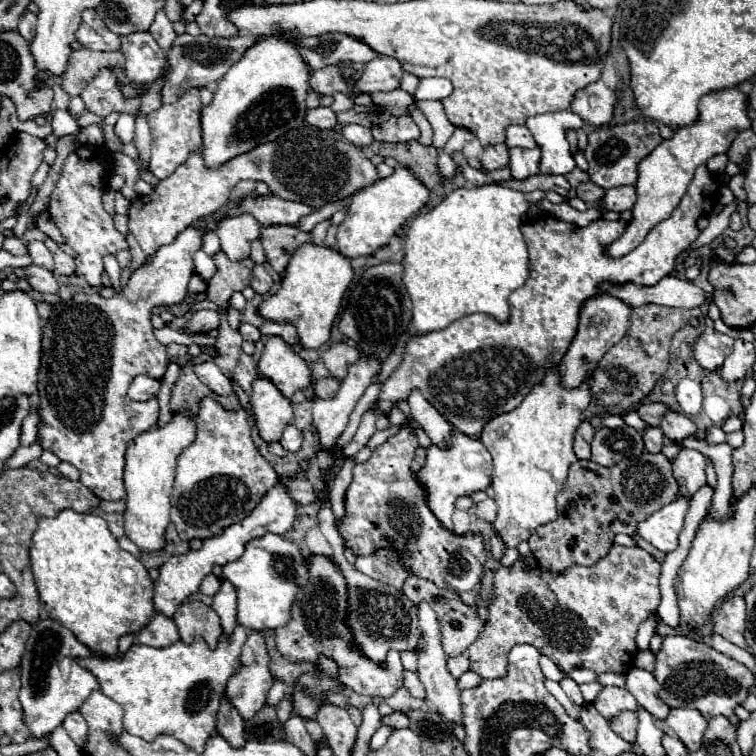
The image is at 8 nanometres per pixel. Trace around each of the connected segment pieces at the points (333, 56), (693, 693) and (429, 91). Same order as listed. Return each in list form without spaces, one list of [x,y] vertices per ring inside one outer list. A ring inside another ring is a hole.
[[[322,34],[298,40],[298,44],[302,58],[312,70],[346,60],[366,64],[378,56],[366,42],[360,42],[348,34]]]
[[[666,636],[662,642],[662,648],[656,656],[656,670],[654,670],[654,678],[660,682],[662,690],[660,690],[660,698],[670,706],[670,708],[696,708],[702,712],[704,718],[712,718],[712,716],[726,716],[732,718],[734,716],[734,708],[740,706],[746,696],[750,694],[750,688],[754,686],[754,674],[740,662],[716,652],[710,644],[704,642],[696,642],[692,638],[686,636]]]
[[[422,78],[414,98],[415,100],[438,100],[442,101],[452,94],[452,82],[448,78]],[[424,92],[424,94],[420,94]]]

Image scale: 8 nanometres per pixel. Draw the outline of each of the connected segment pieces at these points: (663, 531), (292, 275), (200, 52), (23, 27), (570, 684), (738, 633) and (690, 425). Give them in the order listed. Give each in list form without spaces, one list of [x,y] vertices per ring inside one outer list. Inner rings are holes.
[[[680,496],[676,502],[654,512],[646,522],[638,524],[638,534],[654,544],[662,552],[674,552],[678,548],[678,534],[684,528],[684,516],[690,508],[690,496]]]
[[[308,242],[294,252],[282,276],[280,290],[260,304],[260,314],[272,322],[294,324],[300,334],[300,344],[304,348],[318,348],[330,338],[330,328],[338,316],[342,296],[348,290],[352,278],[354,270],[350,266],[350,258],[328,246]]]
[[[182,34],[176,36],[170,52],[168,52],[168,64],[170,72],[164,80],[164,90],[162,90],[162,100],[164,104],[176,102],[180,96],[184,96],[190,88],[202,88],[202,86],[212,86],[218,82],[232,64],[240,60],[240,56],[256,42],[254,36],[236,36],[236,38],[208,38],[204,34],[200,36],[190,36]]]
[[[26,12],[20,20],[20,26],[18,26],[18,32],[22,34],[24,40],[32,42],[34,40],[34,28],[36,28],[36,16],[32,12]]]
[[[564,678],[562,682],[560,682],[560,686],[562,686],[562,690],[568,694],[569,698],[578,704],[578,700],[583,700],[583,696],[580,692],[579,685],[572,680],[572,678]]]
[[[728,596],[720,608],[714,612],[714,632],[730,640],[732,644],[750,650],[744,640],[744,626],[746,626],[746,608],[744,598],[740,596]]]
[[[668,412],[660,428],[670,440],[684,440],[696,434],[696,424],[686,414],[678,414],[678,412]]]

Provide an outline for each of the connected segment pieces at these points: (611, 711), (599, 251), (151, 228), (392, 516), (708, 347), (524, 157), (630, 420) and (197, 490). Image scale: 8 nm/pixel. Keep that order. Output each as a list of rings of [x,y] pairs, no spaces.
[[[618,686],[602,688],[602,692],[594,700],[594,706],[606,720],[622,710],[638,710],[636,698],[626,688],[618,688]]]
[[[700,166],[694,174],[694,180],[688,186],[688,192],[684,194],[682,202],[672,212],[672,216],[666,218],[664,222],[656,224],[648,232],[644,242],[636,250],[628,252],[622,258],[612,258],[608,254],[608,246],[616,238],[620,238],[622,230],[626,230],[628,222],[624,222],[624,220],[610,222],[610,220],[598,218],[582,228],[582,226],[574,226],[574,224],[568,224],[568,222],[548,216],[548,218],[542,218],[532,224],[528,224],[528,222],[522,224],[520,230],[522,230],[522,236],[528,246],[532,268],[530,268],[530,278],[524,282],[524,286],[520,286],[518,290],[514,290],[510,294],[512,316],[506,322],[498,322],[496,318],[492,318],[488,314],[470,314],[470,316],[464,316],[464,318],[452,322],[446,330],[430,332],[430,334],[422,334],[422,336],[412,336],[404,346],[404,358],[402,358],[400,366],[382,384],[380,394],[372,406],[380,414],[388,416],[390,410],[398,402],[406,400],[410,396],[410,392],[416,388],[456,430],[460,430],[462,434],[468,434],[470,438],[480,436],[482,428],[494,416],[514,410],[524,400],[524,396],[536,384],[540,384],[544,380],[546,372],[560,364],[560,358],[566,354],[566,350],[576,334],[580,308],[588,298],[602,294],[600,284],[604,284],[604,282],[610,282],[610,284],[632,282],[636,286],[654,286],[664,276],[672,274],[676,256],[682,250],[686,250],[700,234],[696,220],[704,212],[712,212],[712,206],[718,196],[716,192],[718,192],[718,182],[716,182],[714,174],[710,174],[706,166]]]
[[[314,126],[290,130],[278,140],[260,144],[248,154],[240,154],[218,168],[204,166],[200,150],[194,150],[188,156],[188,162],[180,164],[174,174],[160,180],[150,194],[132,200],[132,206],[128,210],[128,228],[138,240],[140,248],[146,252],[148,260],[152,260],[154,252],[160,246],[170,244],[184,228],[192,226],[198,218],[212,216],[216,210],[226,206],[230,202],[230,190],[240,180],[262,180],[278,198],[320,208],[328,202],[346,198],[374,184],[378,180],[378,172],[358,146],[342,140],[332,130],[318,130]]]
[[[404,428],[392,438],[388,438],[382,446],[378,446],[374,454],[370,456],[370,460],[354,466],[354,480],[346,492],[346,516],[340,522],[338,530],[342,538],[346,540],[344,544],[350,546],[356,556],[372,554],[376,548],[382,548],[382,546],[392,546],[400,554],[402,564],[414,576],[432,580],[436,586],[456,592],[466,604],[476,604],[480,600],[480,576],[482,576],[484,562],[486,562],[486,550],[482,544],[482,536],[480,534],[476,536],[452,534],[446,528],[442,528],[440,522],[434,518],[434,514],[426,506],[424,488],[416,482],[416,476],[410,470],[410,462],[412,462],[416,448],[418,448],[416,436]]]
[[[708,320],[704,334],[694,342],[694,356],[702,368],[718,370],[724,358],[732,352],[732,344],[734,344],[734,338],[722,332],[716,332]]]
[[[510,148],[510,172],[512,178],[524,180],[534,174],[538,174],[538,160],[540,160],[540,148]]]
[[[630,410],[628,414],[624,414],[624,420],[626,420],[628,426],[632,426],[632,428],[636,428],[636,430],[640,430],[640,432],[644,432],[646,428],[650,428],[650,426],[636,414],[636,410]]]
[[[202,398],[198,404],[198,412],[194,416],[196,422],[196,440],[180,454],[178,472],[176,472],[176,488],[172,492],[172,524],[178,530],[182,540],[194,538],[212,538],[222,534],[224,528],[244,520],[256,504],[264,498],[264,494],[278,482],[278,474],[268,464],[268,460],[258,452],[252,442],[252,426],[254,420],[250,418],[248,410],[226,410],[214,398]]]

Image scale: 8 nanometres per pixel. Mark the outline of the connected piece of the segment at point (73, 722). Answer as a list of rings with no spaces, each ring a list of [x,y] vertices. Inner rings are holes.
[[[72,712],[72,714],[66,716],[66,720],[64,720],[62,726],[64,726],[66,732],[70,734],[70,738],[82,748],[84,742],[88,740],[88,724],[86,724],[84,716],[82,716],[80,712]]]

